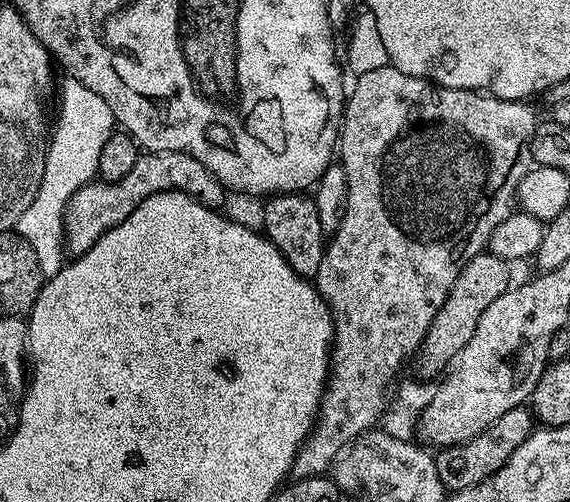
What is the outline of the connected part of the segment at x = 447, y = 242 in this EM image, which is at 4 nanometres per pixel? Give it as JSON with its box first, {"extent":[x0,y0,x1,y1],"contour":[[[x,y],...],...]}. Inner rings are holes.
{"extent":[292,66,540,480],"contour":[[[393,66],[368,70],[368,74],[357,77],[353,82],[354,89],[351,92],[349,89],[344,100],[340,125],[340,163],[348,178],[348,202],[340,226],[329,237],[326,253],[320,262],[320,270],[316,277],[318,293],[324,298],[334,323],[330,374],[326,381],[326,391],[322,394],[322,404],[318,407],[318,419],[314,429],[310,431],[294,459],[292,476],[296,480],[329,473],[333,469],[334,461],[359,436],[366,435],[368,430],[373,429],[381,421],[382,413],[391,399],[392,389],[399,379],[398,371],[405,366],[406,359],[410,355],[411,359],[421,349],[424,338],[432,326],[432,318],[436,318],[440,306],[444,306],[460,270],[464,270],[464,266],[473,256],[483,252],[490,243],[492,230],[496,230],[496,226],[500,226],[500,222],[504,222],[504,218],[508,218],[510,213],[515,211],[520,182],[530,173],[534,164],[534,155],[530,147],[534,130],[540,123],[539,117],[534,117],[534,112],[526,100],[501,100],[491,92],[449,88],[432,80],[425,80],[423,76],[404,74],[404,70]]]}

